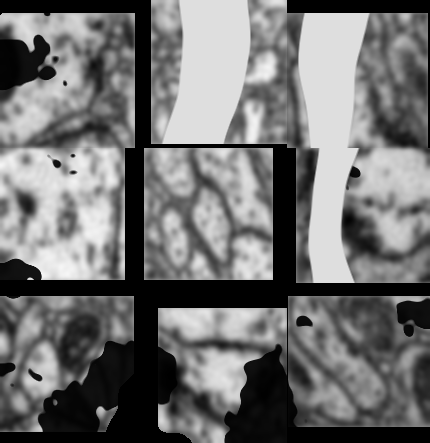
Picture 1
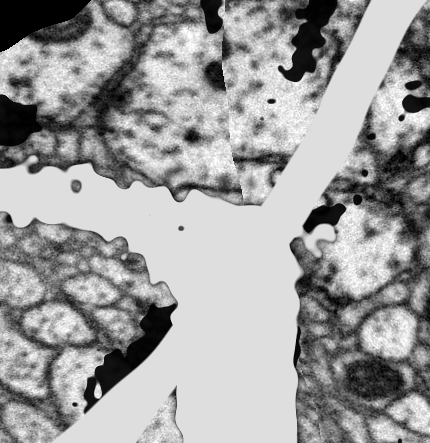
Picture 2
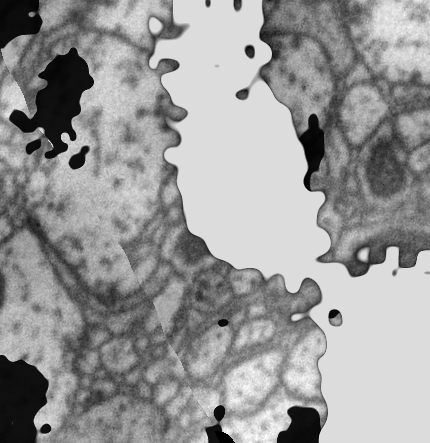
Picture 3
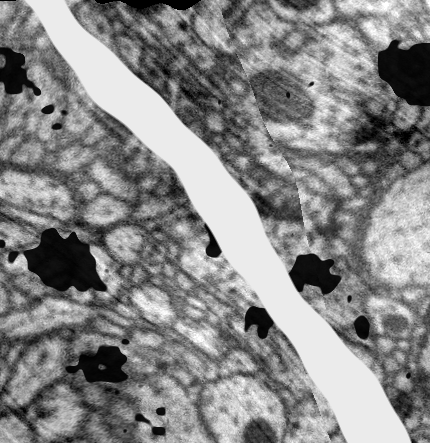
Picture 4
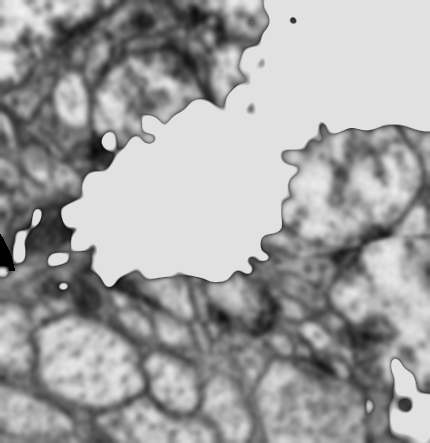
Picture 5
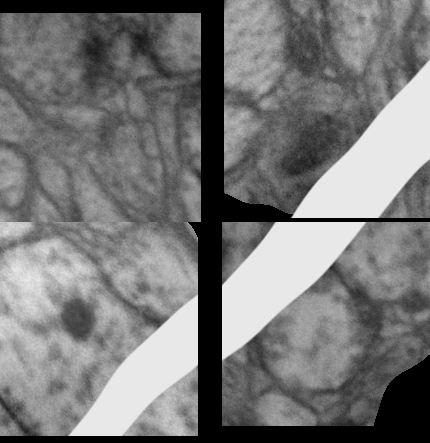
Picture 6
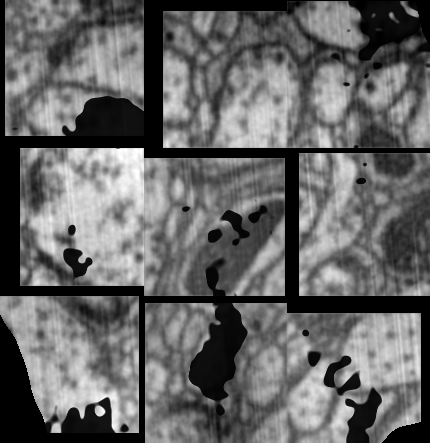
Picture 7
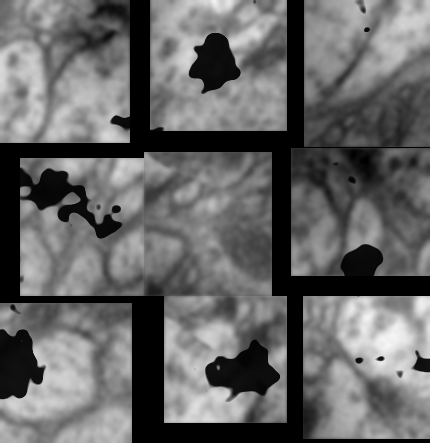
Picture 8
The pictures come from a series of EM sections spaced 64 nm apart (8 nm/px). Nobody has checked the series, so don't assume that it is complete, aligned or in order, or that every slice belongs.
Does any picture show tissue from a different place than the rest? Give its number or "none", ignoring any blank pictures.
4

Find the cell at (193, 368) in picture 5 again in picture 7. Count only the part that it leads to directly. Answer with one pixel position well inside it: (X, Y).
(310, 402)

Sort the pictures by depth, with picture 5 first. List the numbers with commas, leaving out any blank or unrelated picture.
5, 8, 6, 2, 1, 3, 7

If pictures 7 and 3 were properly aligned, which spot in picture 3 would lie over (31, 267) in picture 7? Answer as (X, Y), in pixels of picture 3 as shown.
(15, 226)

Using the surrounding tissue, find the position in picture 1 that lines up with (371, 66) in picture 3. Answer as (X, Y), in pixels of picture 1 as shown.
(32, 411)

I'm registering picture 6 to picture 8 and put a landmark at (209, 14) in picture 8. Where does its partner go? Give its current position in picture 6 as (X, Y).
(162, 30)

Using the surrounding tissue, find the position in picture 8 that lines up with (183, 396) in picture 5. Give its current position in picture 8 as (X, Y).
(120, 263)

